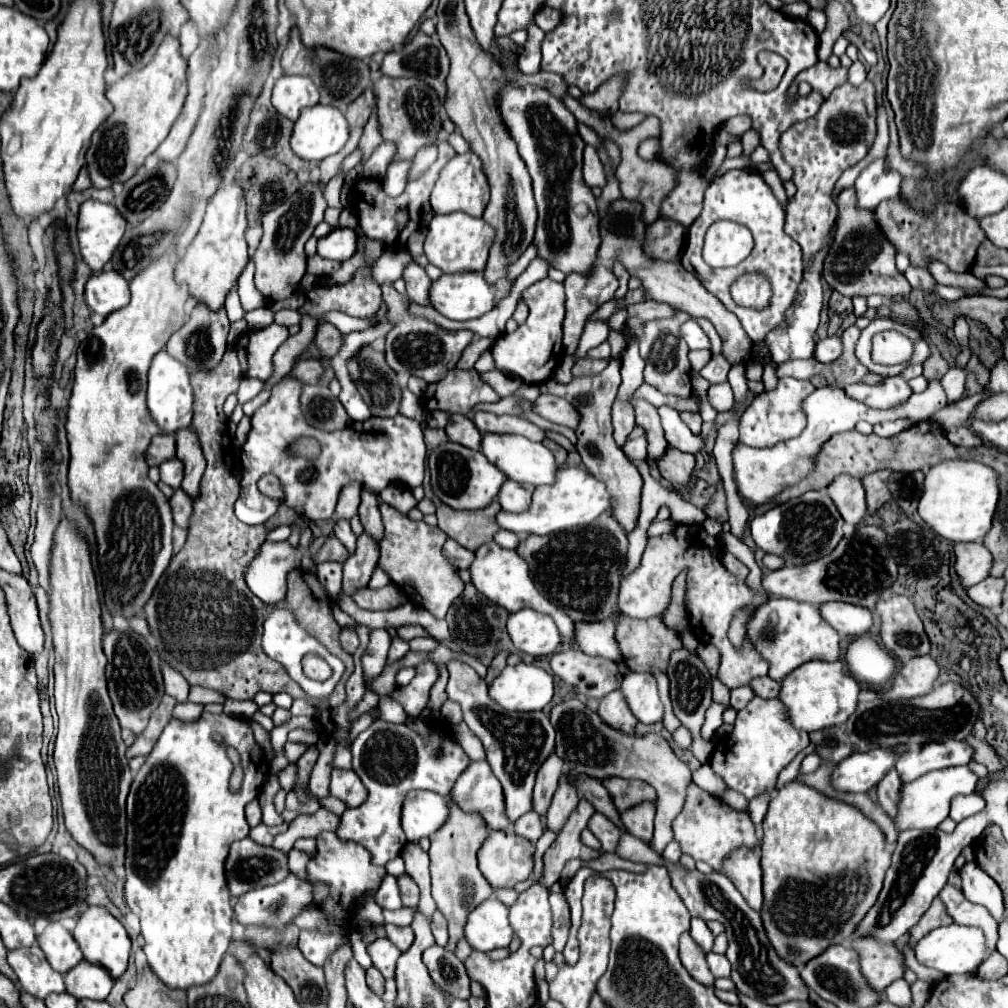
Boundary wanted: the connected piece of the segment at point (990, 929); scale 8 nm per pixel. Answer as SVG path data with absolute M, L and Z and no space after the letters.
M950 883L944 885L944 889L940 891L938 897L946 905L946 911L952 917L952 921L956 921L960 925L982 927L986 931L986 943L990 943L990 951L994 951L996 939L998 939L998 927L996 927L994 917L982 905L970 903L964 897L964 893Z

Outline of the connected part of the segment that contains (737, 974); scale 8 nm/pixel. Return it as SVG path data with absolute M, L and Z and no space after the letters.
M666 863L666 867L670 871L674 889L682 897L692 917L716 919L726 925L726 935L728 935L726 957L732 965L732 981L736 983L736 989L740 993L754 999L762 999L768 1005L780 1005L794 999L798 1001L808 999L808 987L806 983L802 983L798 969L788 961L784 961L782 957L778 957L772 943L768 941L760 913L748 907L748 903L742 899L740 891L734 887L734 883L728 877L720 873L710 873L706 877L700 871L686 873L680 865L670 865L670 863Z

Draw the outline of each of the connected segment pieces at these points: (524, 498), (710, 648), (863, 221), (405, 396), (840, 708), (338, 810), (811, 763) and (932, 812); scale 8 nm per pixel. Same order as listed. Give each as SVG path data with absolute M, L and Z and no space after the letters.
M508 479L502 485L498 501L502 509L508 513L524 513L532 503L532 493L534 493L534 487L526 487L522 483L514 483L512 479Z
M700 643L698 649L696 649L696 653L698 653L700 659L706 663L708 671L718 671L718 667L720 667L720 653L718 653L718 649L716 649L714 645L710 645L710 643Z
M854 187L840 191L836 195L836 205L838 205L838 219L836 219L834 239L832 239L832 247L828 251L828 257L824 261L824 271L822 271L822 277L826 279L826 283L846 297L854 297L854 295L868 297L874 293L880 293L886 297L908 295L910 283L896 269L896 263L894 263L896 249L878 227L874 211L858 207Z
M402 389L402 399L400 399L400 409L398 409L400 415L408 417L408 419L414 419L418 423L424 423L424 405L420 401L420 397L416 397L412 391L408 389Z
M808 661L796 667L784 681L780 689L780 699L790 711L790 719L798 729L808 733L820 731L826 727L836 727L846 723L846 719L858 707L860 685L846 673L842 661Z
M326 797L326 799L320 799L320 805L326 807L326 809L330 809L330 811L334 811L336 815L342 815L342 813L348 809L346 803L342 803L338 797Z
M810 753L810 755L808 755L808 757L804 757L804 761L802 761L800 775L804 775L804 773L812 773L820 763L822 763L822 759L820 759L816 753Z
M958 765L958 767L948 767L948 769L938 769L922 775L920 779L904 785L902 789L902 799L898 805L898 817L894 823L898 829L936 829L950 813L950 801L956 795L970 795L976 791L978 777L970 771L968 765Z

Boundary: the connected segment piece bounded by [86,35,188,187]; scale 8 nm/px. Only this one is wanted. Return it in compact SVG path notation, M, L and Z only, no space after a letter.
M166 35L146 67L124 75L106 89L114 113L94 131L90 151L86 153L86 165L94 187L110 187L118 181L128 181L138 167L144 165L146 157L168 137L186 99L186 67L188 63L180 53L180 41Z

